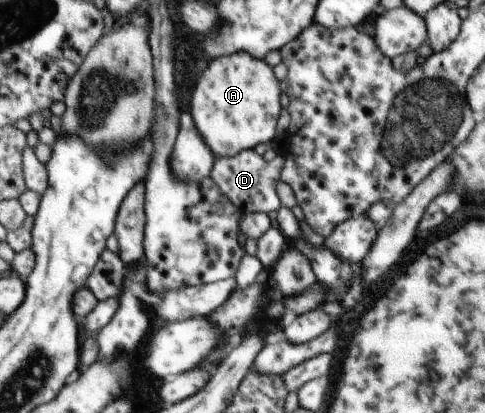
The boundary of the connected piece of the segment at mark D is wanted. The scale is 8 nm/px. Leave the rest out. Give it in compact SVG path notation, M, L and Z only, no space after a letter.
M253 149L242 150L240 154L228 157L219 157L213 163L213 171L210 177L217 183L220 191L237 204L243 213L272 213L278 211L281 206L280 198L277 194L276 181L278 181L281 169L285 165L285 157L282 154L272 161L266 161Z

